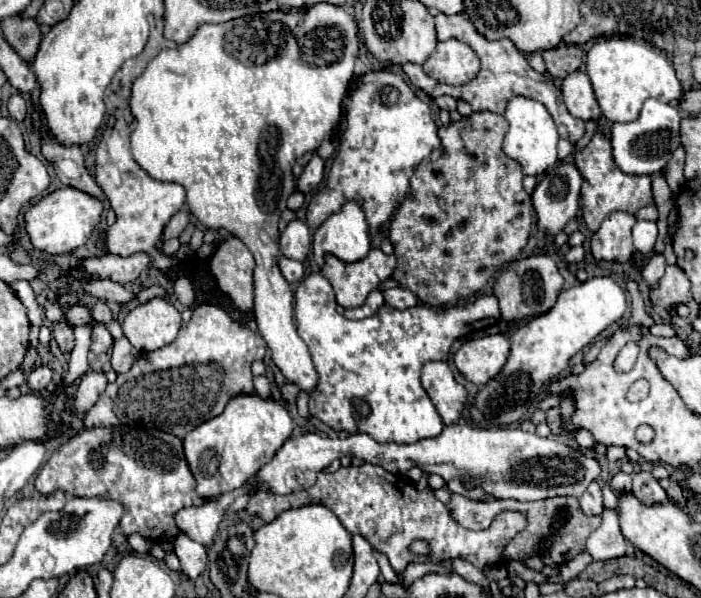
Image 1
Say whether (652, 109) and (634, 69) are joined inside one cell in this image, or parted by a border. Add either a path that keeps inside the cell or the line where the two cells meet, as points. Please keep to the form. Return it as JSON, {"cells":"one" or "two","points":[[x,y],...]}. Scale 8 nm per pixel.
{"cells":"two","points":[[613,123],[628,123],[637,119],[643,103],[650,98],[657,99],[657,101],[662,101],[663,103],[675,103]]}

